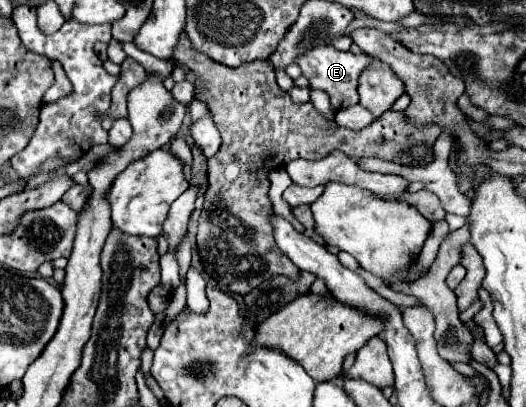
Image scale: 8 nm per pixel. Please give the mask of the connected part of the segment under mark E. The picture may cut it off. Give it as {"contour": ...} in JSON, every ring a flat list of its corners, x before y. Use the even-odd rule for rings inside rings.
{"contour":[[319,45,313,51,307,51,305,55,301,55,297,59,297,65,301,67,303,75,309,79,309,87,311,89,321,89,329,95,331,99,331,107,333,111,339,111,341,107,351,107,355,103,359,103,359,95,357,95,357,77,361,75,361,71,367,67,367,57,365,53,351,53,351,51,337,51,329,45]]}

